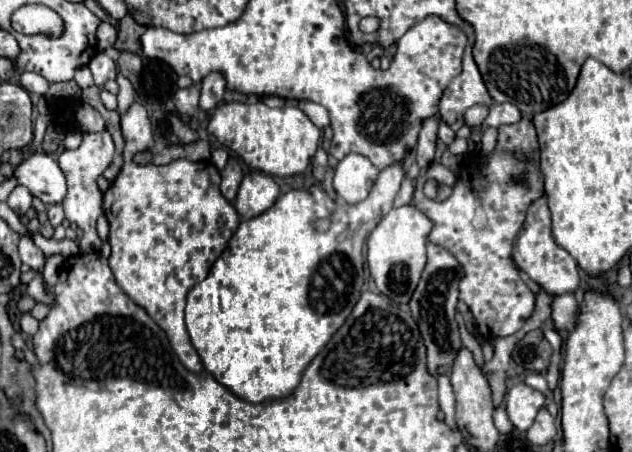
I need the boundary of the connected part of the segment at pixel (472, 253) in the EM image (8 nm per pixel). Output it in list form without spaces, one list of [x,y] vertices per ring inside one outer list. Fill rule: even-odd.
[[[523,118],[517,124],[499,126],[497,152],[481,172],[475,168],[475,160],[461,166],[461,176],[455,176],[443,164],[431,164],[419,178],[413,194],[413,204],[433,222],[429,240],[445,246],[463,266],[463,296],[459,296],[471,310],[481,336],[509,336],[515,334],[525,320],[533,314],[535,294],[525,286],[511,262],[513,238],[523,226],[527,206],[543,194],[543,176],[539,172],[537,136],[531,120]],[[513,150],[529,156],[529,162],[519,162],[511,156]],[[527,174],[525,184],[511,182],[513,176]],[[427,180],[435,180],[437,186],[453,186],[453,194],[443,200],[431,200],[423,194]]]

